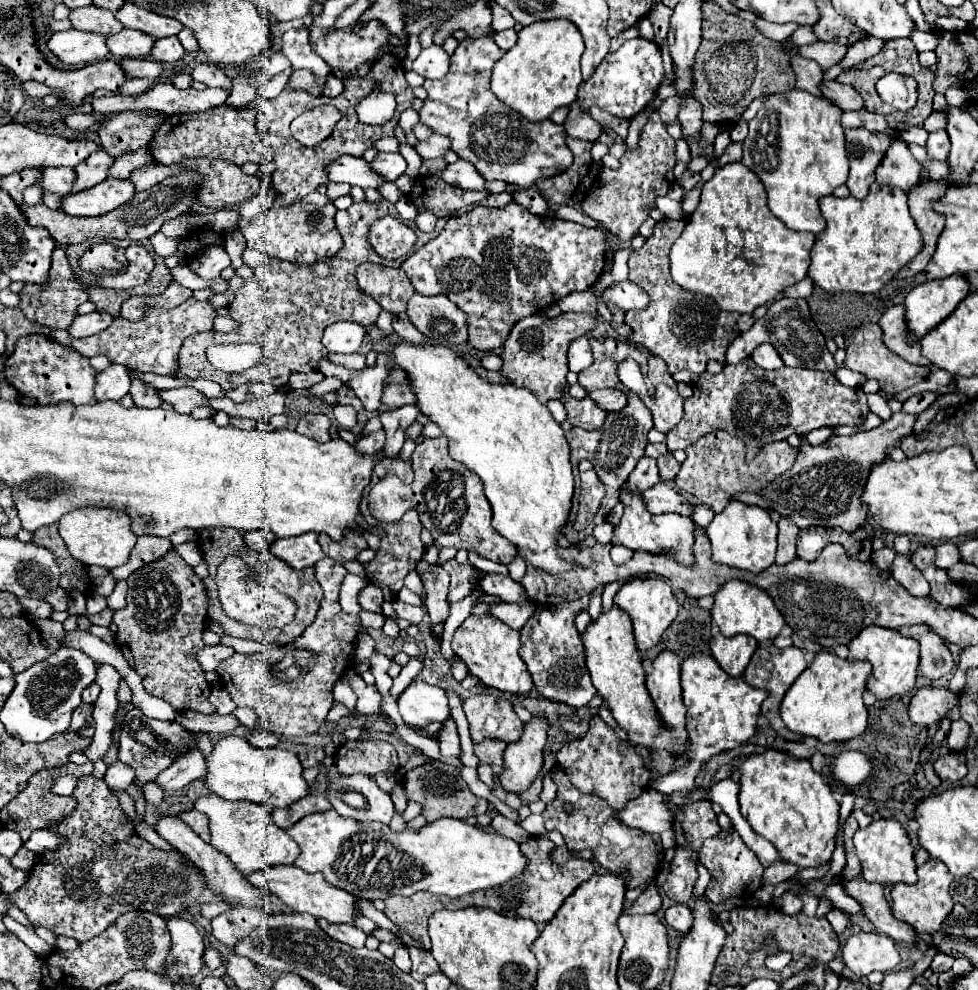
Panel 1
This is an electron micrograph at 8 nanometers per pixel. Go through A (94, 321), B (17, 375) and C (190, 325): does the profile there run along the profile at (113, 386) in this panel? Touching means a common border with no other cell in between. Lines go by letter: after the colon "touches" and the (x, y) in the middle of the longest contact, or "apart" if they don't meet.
A: apart
B: touches (94, 388)
C: touches (121, 364)

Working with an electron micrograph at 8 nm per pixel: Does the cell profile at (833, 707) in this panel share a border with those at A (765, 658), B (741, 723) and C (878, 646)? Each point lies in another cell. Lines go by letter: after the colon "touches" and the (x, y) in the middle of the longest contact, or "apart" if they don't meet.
A: touches (780, 704)
B: apart
C: touches (870, 670)

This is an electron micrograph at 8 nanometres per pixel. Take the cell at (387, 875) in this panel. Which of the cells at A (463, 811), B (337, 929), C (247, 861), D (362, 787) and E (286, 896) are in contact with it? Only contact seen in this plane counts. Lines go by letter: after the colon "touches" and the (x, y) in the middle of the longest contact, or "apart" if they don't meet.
A: touches (448, 817)
B: apart
C: touches (296, 843)
D: touches (358, 820)
E: touches (326, 880)

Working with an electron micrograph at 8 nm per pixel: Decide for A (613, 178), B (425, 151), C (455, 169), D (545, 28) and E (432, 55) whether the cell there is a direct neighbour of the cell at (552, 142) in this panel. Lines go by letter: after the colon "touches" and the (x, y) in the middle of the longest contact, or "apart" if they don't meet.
A: apart
B: touches (444, 136)
C: touches (474, 167)
D: touches (508, 104)
E: touches (445, 73)

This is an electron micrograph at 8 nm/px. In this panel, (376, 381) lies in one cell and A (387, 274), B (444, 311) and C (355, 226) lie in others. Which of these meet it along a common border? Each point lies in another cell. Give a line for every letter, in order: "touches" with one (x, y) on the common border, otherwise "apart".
A: apart
B: apart
C: touches (318, 362)

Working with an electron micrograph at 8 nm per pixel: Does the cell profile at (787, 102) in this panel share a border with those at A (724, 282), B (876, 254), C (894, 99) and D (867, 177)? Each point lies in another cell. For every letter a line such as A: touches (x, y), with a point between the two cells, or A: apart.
A: touches (769, 207)
B: touches (821, 213)
C: apart
D: touches (847, 155)

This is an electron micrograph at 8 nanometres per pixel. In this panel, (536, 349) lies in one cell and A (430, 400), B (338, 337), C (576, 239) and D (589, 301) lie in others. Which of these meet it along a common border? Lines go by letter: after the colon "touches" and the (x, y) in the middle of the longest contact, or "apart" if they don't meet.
A: touches (529, 390)
B: apart
C: touches (514, 326)
D: touches (580, 311)

